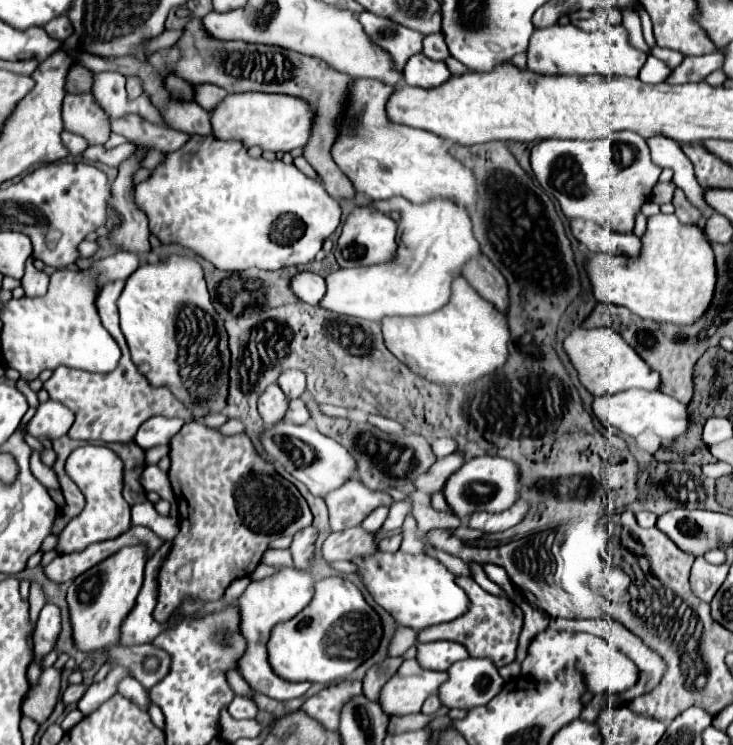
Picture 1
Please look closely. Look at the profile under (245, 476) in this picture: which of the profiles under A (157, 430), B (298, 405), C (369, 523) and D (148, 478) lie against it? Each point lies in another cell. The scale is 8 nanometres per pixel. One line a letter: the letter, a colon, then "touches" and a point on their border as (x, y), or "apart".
A: touches (175, 433)
B: apart
C: apart
D: touches (171, 485)

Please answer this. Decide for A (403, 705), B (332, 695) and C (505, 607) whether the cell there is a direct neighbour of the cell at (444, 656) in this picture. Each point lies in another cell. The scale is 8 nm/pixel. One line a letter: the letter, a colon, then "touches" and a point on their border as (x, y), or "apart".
A: touches (428, 669)
B: apart
C: touches (449, 640)

